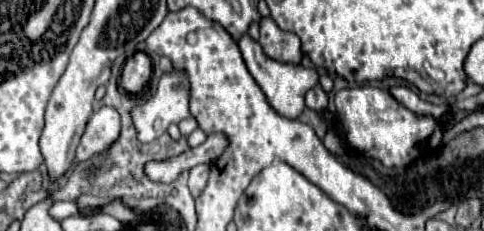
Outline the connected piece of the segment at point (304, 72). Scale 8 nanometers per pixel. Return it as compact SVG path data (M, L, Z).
M242 36L238 40L242 58L252 74L252 78L258 82L258 86L262 88L262 92L266 94L268 104L284 118L298 118L304 112L304 94L318 84L318 70L316 68L302 68L302 66L294 66L294 64L284 64L284 62L274 62L270 58L264 56L264 52L260 50L260 44L254 42L250 36Z

